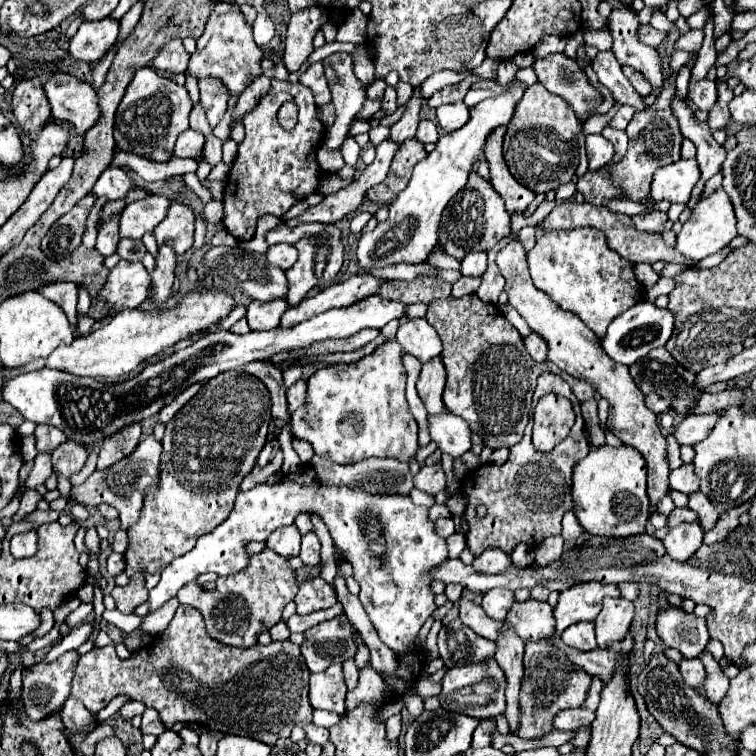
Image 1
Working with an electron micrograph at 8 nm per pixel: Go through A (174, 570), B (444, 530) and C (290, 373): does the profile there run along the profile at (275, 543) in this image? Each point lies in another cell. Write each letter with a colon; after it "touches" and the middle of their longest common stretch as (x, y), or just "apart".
A: touches (277, 528)
B: apart
C: apart

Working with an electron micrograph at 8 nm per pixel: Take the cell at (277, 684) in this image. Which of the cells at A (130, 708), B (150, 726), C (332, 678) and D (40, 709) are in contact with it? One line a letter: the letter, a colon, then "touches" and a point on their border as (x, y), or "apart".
A: touches (139, 701)
B: touches (159, 716)
C: touches (308, 692)
D: touches (72, 676)

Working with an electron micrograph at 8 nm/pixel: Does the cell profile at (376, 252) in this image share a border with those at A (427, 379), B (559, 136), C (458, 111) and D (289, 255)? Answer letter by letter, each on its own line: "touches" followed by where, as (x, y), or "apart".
A: apart
B: touches (517, 105)
C: touches (461, 126)
D: apart

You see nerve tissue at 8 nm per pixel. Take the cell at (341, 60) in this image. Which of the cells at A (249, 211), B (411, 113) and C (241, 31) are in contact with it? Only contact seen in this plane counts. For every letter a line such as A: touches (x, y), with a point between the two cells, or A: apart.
A: touches (326, 134)
B: apart
C: apart

